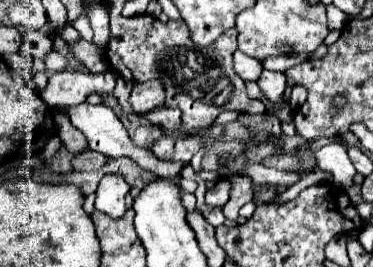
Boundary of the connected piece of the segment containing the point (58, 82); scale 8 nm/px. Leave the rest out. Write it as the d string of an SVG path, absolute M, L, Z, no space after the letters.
M60 71L54 73L48 81L46 91L40 93L48 107L58 105L78 105L90 93L98 95L112 95L116 87L116 75L110 71L86 75L80 71Z

